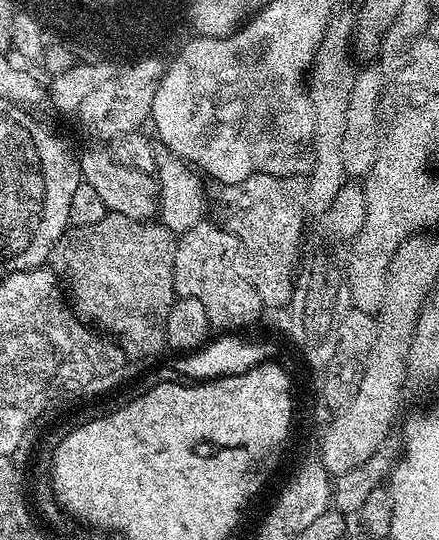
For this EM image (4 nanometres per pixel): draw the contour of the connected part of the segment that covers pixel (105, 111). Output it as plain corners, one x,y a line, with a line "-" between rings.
140,57
137,61
93,60
93,65
73,63
64,73
53,78
50,93
56,99
56,109
89,129
96,137
116,139
121,134
135,133
152,116
156,89
164,78
165,62
156,57

